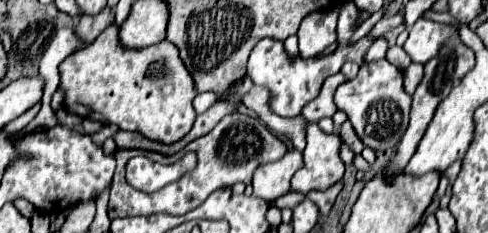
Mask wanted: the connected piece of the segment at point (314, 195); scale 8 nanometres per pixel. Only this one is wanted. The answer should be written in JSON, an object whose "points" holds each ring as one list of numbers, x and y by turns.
{"points":[[343,181,331,185,327,191,311,191,311,193,307,195,307,199,311,199,311,201,319,207,321,215,327,217,329,211,331,211,331,207,333,207,333,203,335,203,335,197,339,195,341,189,343,189]]}

